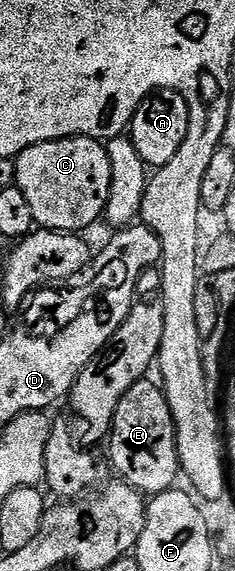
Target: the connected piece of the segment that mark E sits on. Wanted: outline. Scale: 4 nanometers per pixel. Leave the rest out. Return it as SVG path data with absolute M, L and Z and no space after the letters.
M155 379L140 380L118 402L110 435L107 437L108 456L116 467L121 481L137 488L142 494L170 492L177 487L176 479L181 479L182 469L176 449L176 423L168 405L163 387Z

